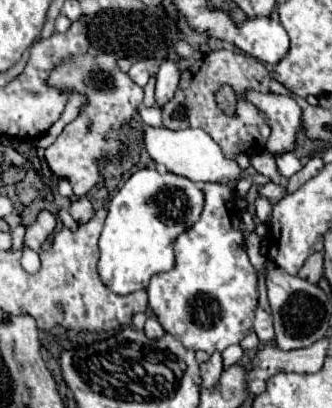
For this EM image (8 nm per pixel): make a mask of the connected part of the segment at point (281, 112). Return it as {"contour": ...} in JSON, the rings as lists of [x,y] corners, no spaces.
{"contour":[[[253,89],[243,91],[243,99],[259,109],[265,123],[271,129],[265,149],[273,155],[293,151],[297,143],[297,133],[301,131],[303,115],[303,109],[297,105],[297,101],[289,95],[277,95],[271,91],[259,93]]]}

